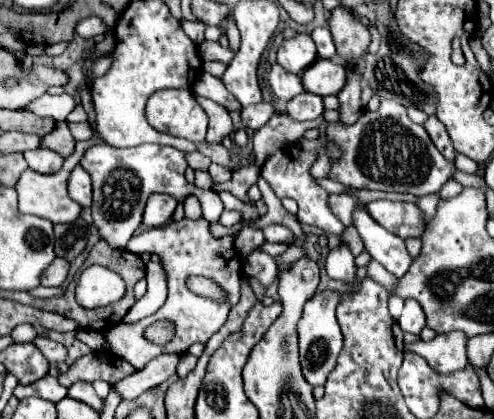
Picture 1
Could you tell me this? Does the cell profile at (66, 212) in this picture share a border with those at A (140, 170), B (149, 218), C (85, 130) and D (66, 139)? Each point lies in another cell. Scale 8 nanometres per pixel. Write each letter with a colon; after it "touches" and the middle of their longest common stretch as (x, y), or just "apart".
A: touches (86, 150)
B: apart
C: touches (92, 133)
D: touches (73, 151)

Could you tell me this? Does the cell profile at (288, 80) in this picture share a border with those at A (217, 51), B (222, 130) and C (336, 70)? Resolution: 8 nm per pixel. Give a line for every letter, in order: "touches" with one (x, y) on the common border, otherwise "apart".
A: apart
B: apart
C: touches (302, 83)

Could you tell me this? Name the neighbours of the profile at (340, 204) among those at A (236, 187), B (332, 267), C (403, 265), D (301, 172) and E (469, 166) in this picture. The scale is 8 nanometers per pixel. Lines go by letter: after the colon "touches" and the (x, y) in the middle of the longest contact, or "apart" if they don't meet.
A: apart
B: apart
C: touches (355, 211)
D: touches (333, 212)
E: apart

